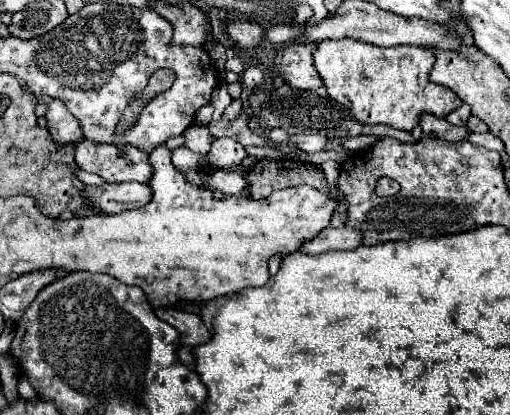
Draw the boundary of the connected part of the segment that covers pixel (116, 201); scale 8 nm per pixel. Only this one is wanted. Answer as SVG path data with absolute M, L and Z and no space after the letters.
M106 183L102 187L86 187L84 197L92 199L92 207L102 213L122 213L126 209L136 209L152 199L152 189L146 183Z

